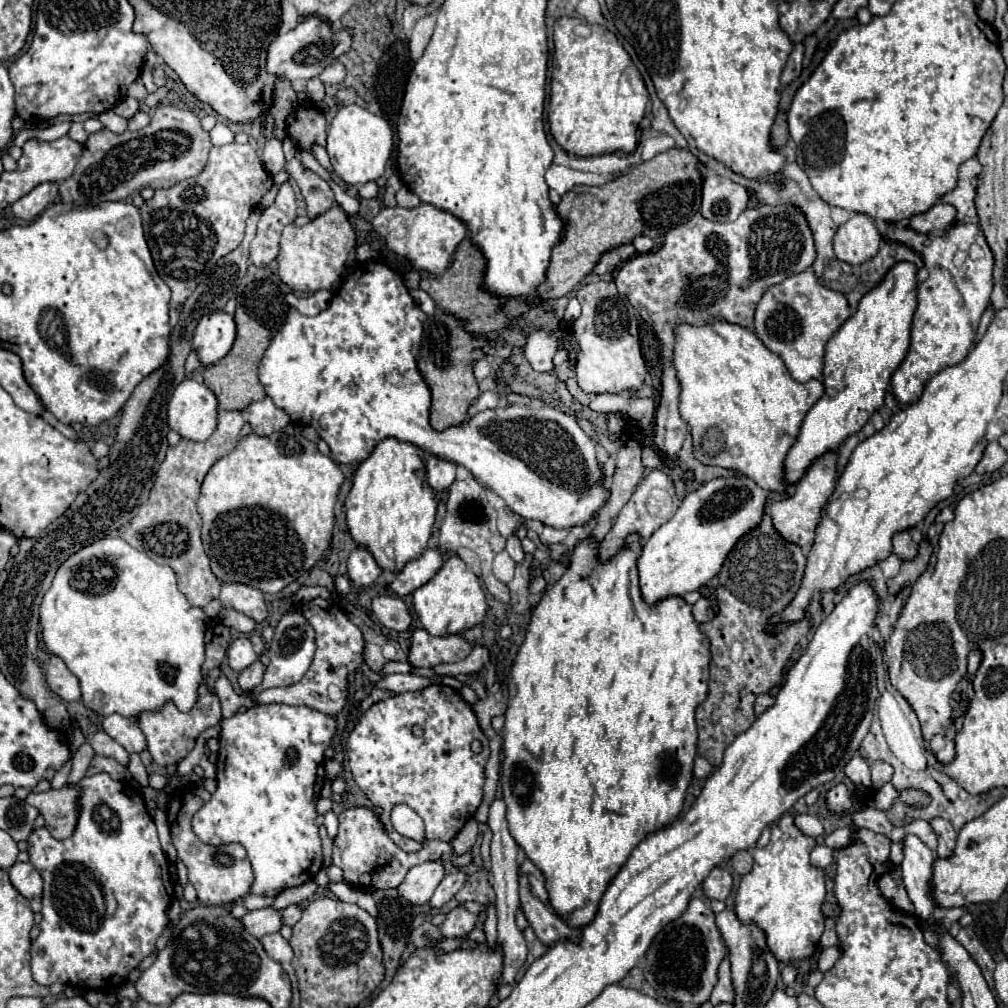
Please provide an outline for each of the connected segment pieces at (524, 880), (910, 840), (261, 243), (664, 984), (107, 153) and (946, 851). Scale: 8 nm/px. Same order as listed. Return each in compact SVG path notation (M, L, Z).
M520 876L518 880L520 884L520 902L522 902L522 910L530 922L530 926L534 928L536 936L546 944L546 946L554 946L558 940L562 938L572 938L574 942L578 942L578 932L574 928L570 928L562 918L558 918L552 910L548 910L530 890L528 884L528 876Z
M906 834L902 840L902 880L906 892L916 906L916 916L922 920L932 920L932 910L936 908L930 898L930 876L932 876L932 852L914 834Z
M288 182L280 186L276 202L266 208L258 222L258 232L250 244L250 262L254 266L268 266L278 256L280 234L286 224L296 218L296 198Z
M692 898L688 910L656 934L652 946L646 952L644 980L654 986L654 992L660 1000L678 1004L692 1002L694 1006L702 1006L710 1000L712 988L718 982L720 962L726 956L728 948L714 922L712 908L706 902Z
M158 106L150 124L142 130L112 134L102 128L88 136L74 174L60 182L60 202L78 206L98 206L112 200L128 200L142 188L172 188L196 176L208 158L212 144L200 120L190 110Z
M932 818L930 826L934 828L934 832L938 836L938 856L940 858L950 856L954 844L956 844L956 830L950 824L950 820L946 820L946 818Z

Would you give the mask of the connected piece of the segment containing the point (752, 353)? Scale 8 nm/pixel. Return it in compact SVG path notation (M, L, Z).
M714 320L702 326L676 324L672 364L680 382L680 416L688 424L694 440L694 458L706 466L738 470L766 491L784 492L782 475L786 452L794 444L806 412L824 394L822 382L796 382L784 360L770 352L752 330L726 320Z

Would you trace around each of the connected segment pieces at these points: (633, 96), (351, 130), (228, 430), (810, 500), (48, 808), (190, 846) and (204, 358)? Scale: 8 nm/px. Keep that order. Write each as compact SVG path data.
M572 16L558 18L554 24L552 68L548 124L554 140L568 154L576 156L634 152L638 146L638 124L650 94L618 38L600 24L588 24L586 20Z
M350 104L342 106L330 122L326 150L332 160L334 172L346 184L366 184L370 180L378 180L384 174L386 162L390 160L392 144L392 128L382 116L376 116L356 104Z
M268 396L260 402L252 402L246 410L238 410L238 412L220 410L216 434L212 434L208 442L180 440L176 446L168 448L166 458L156 474L156 482L148 502L142 504L138 514L126 526L120 528L120 538L126 540L132 548L146 552L154 562L166 564L176 572L178 588L188 598L188 602L198 608L204 608L220 594L220 582L210 570L210 560L204 554L204 546L200 540L202 522L196 512L196 502L200 498L200 484L208 474L208 470L212 468L212 464L234 450L234 446L238 444L236 438L240 438L240 430L246 422L252 424L256 434L270 436L282 430L286 424L290 424L290 418L288 414L284 414L284 410L276 408Z
M828 452L820 460L816 460L814 468L808 470L806 476L796 484L796 494L792 498L786 498L782 502L772 502L772 500L768 502L768 510L776 532L784 540L798 544L800 548L806 550L814 542L814 528L816 528L816 522L820 520L820 510L830 498L834 486L836 486L836 456L834 452Z
M68 786L60 790L48 790L48 792L30 792L26 796L26 802L36 806L40 814L46 820L48 832L58 838L70 838L76 830L78 816L80 816L80 800L82 788L80 786Z
M196 786L188 790L178 802L170 802L168 808L168 820L170 820L170 834L172 834L172 844L178 850L178 858L184 862L188 868L188 880L198 892L198 900L202 904L226 904L226 902L236 902L238 898L246 896L254 884L254 872L248 862L248 854L240 844L226 844L226 846L208 846L198 840L194 834L190 822L192 816L210 800L210 792L202 786Z
M216 310L204 314L198 320L192 344L194 350L198 352L200 362L204 366L210 366L220 362L220 358L224 358L230 352L234 338L236 338L234 316L224 310Z

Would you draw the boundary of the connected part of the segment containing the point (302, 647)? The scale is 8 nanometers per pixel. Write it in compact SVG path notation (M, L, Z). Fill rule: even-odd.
M290 612L290 614L284 614L282 620L278 622L276 626L276 634L274 634L274 640L268 648L268 656L270 656L270 664L266 666L266 672L264 672L264 678L262 678L262 684L252 688L250 692L252 694L258 694L258 692L264 692L268 688L276 688L276 686L290 686L290 684L296 684L308 670L310 662L312 662L312 656L314 656L314 630L312 626L308 624L308 620L302 616L302 614L296 614L296 612Z

